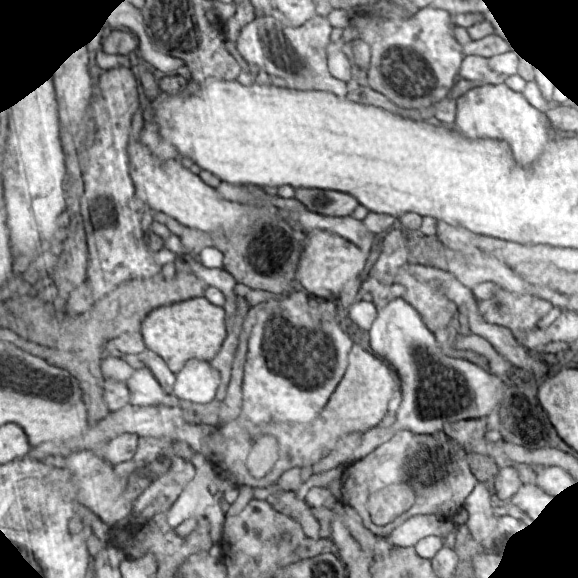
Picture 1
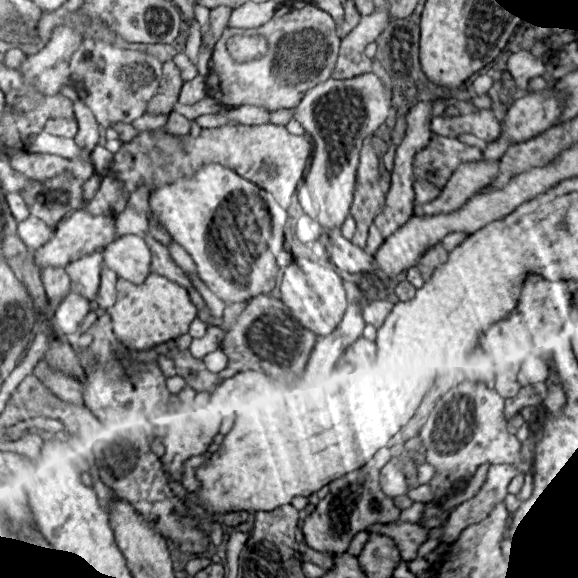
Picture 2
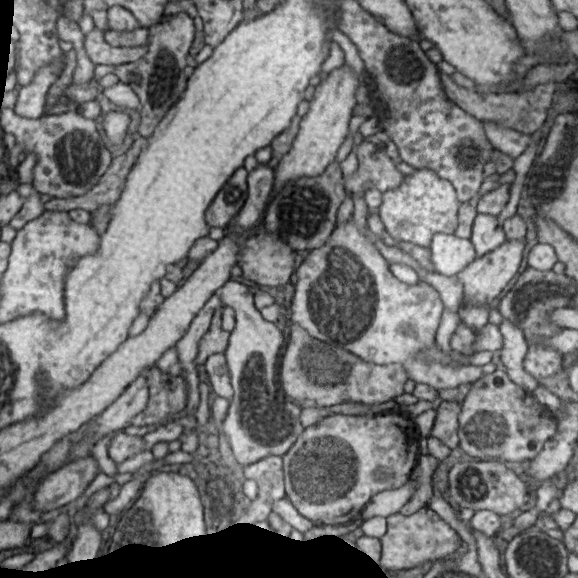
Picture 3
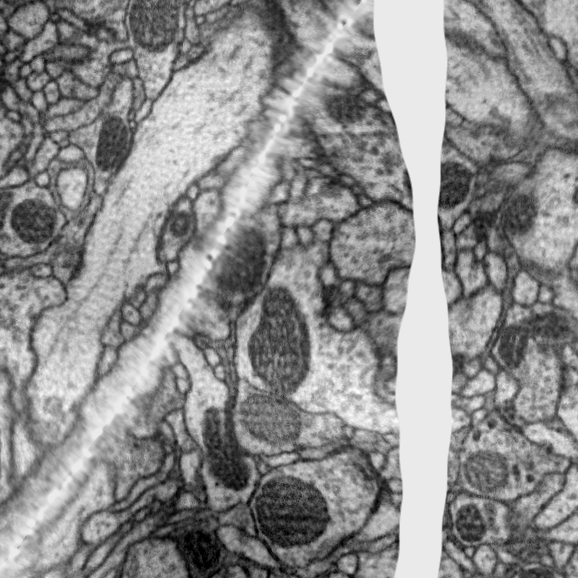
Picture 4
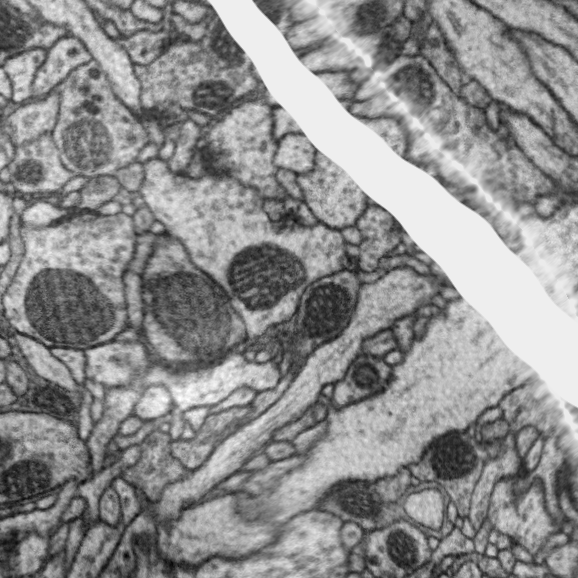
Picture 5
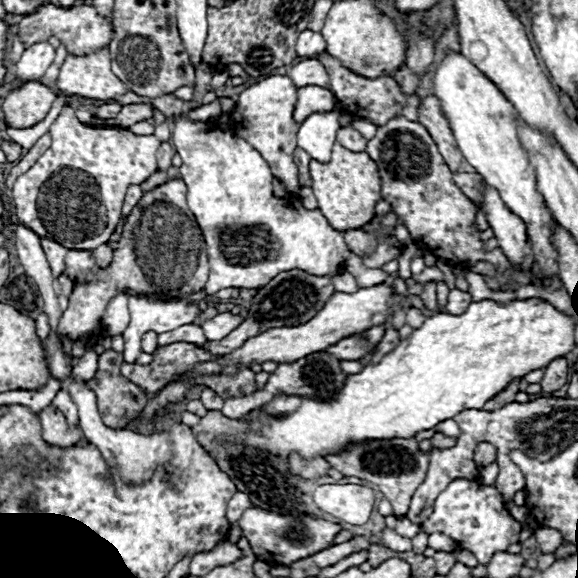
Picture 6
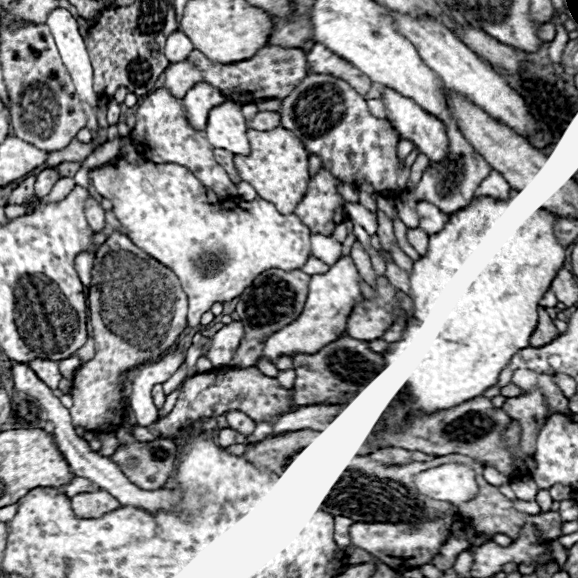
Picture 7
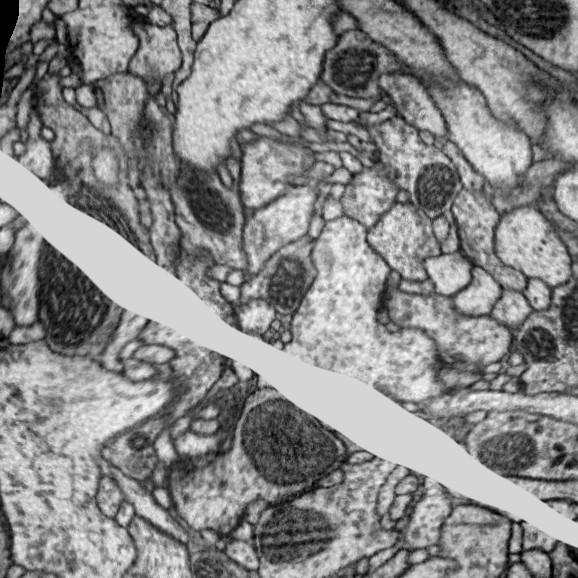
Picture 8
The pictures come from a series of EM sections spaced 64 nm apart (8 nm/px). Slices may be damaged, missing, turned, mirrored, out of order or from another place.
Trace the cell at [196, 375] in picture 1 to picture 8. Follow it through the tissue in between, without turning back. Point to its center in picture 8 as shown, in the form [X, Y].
[448, 274]

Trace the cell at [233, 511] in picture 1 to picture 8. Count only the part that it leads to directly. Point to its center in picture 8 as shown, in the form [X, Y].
[335, 328]

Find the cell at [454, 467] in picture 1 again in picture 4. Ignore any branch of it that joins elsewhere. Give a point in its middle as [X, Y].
[300, 511]

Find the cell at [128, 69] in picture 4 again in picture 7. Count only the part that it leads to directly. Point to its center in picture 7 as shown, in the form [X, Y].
[566, 385]

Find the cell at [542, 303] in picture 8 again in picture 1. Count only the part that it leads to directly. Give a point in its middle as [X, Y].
[120, 449]

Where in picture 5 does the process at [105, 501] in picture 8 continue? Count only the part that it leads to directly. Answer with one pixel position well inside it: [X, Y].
[109, 507]

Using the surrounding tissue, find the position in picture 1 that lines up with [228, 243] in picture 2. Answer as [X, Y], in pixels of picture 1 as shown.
[287, 351]

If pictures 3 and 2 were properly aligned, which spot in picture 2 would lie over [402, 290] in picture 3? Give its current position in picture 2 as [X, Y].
[181, 232]

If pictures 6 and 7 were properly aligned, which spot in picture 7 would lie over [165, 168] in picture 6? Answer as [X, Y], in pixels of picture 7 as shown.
[98, 222]

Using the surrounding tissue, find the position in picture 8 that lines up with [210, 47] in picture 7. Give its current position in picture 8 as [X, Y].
[519, 257]

